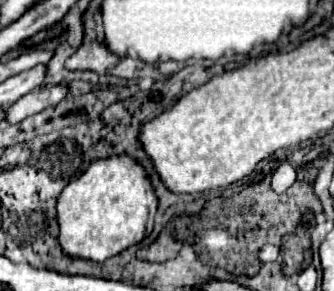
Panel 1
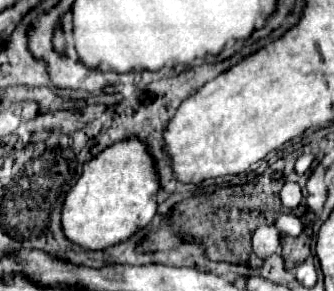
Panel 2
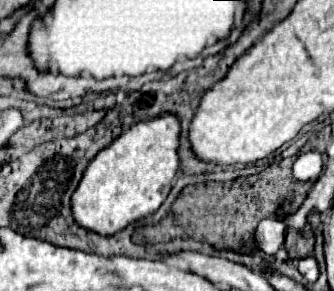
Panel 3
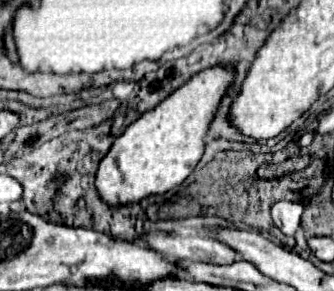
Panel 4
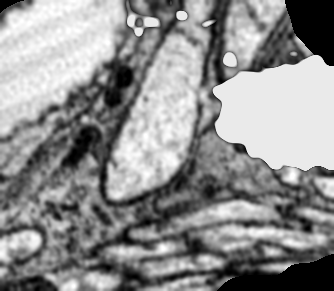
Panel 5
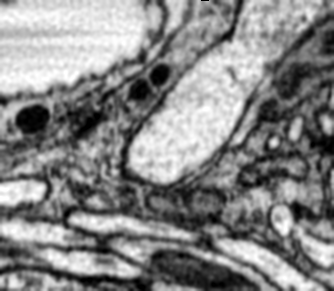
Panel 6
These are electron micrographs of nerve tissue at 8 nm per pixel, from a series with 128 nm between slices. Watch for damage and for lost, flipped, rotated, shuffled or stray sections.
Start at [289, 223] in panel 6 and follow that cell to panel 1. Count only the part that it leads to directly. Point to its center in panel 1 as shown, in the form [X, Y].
[269, 253]

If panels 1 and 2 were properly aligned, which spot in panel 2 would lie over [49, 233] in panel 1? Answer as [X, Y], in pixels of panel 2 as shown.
[44, 237]

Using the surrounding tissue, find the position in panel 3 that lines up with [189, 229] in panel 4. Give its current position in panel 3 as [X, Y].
[176, 242]

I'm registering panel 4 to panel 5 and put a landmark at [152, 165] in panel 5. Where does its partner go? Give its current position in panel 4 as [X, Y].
[166, 158]

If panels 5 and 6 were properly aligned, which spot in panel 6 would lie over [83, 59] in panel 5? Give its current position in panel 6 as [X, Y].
[128, 48]

